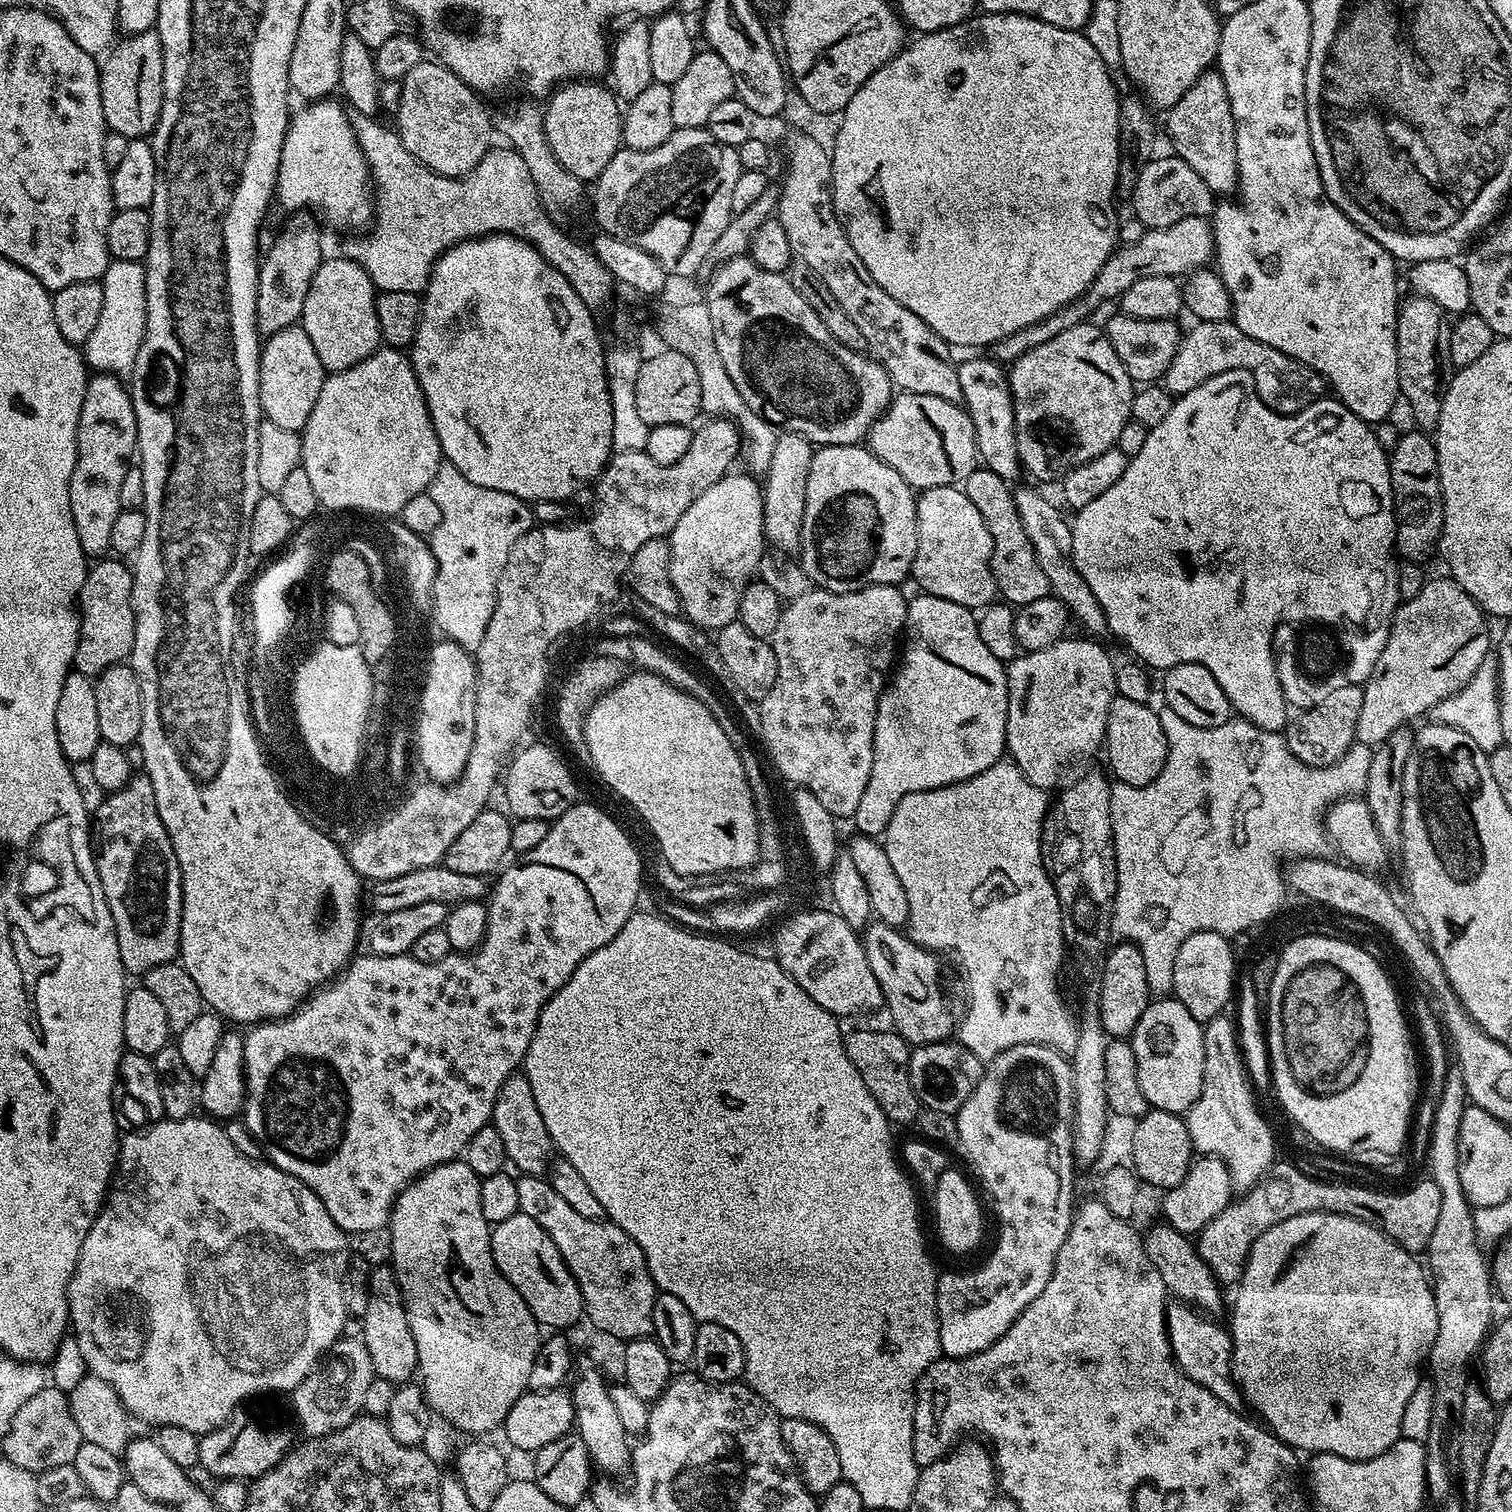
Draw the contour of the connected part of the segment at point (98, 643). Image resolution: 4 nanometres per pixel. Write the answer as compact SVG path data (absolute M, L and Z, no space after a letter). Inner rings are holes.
M100 558L89 567L78 597L80 641L76 647L75 671L93 678L110 666L125 663L132 655L136 615L132 609L132 568L120 558Z

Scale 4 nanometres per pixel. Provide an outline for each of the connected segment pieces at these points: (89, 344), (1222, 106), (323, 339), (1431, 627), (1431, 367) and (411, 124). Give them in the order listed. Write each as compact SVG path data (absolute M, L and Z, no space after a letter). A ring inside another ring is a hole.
M112 260L103 276L99 279L102 286L102 314L94 334L82 345L82 355L89 369L99 373L108 372L121 378L131 377L134 358L142 346L146 330L146 274L139 260L126 262Z
M1204 71L1184 96L1168 109L1162 120L1162 128L1168 131L1171 151L1194 168L1206 186L1215 194L1237 191L1238 146L1236 145L1236 123L1226 90L1226 82L1219 71Z
M337 254L333 260L321 259L310 282L310 290L306 290L306 306L302 306L298 323L310 337L325 373L350 370L350 366L358 366L358 362L370 358L370 354L381 347L377 295L378 289L372 283L371 275L355 261L343 254Z
M1425 579L1418 595L1403 601L1392 615L1386 646L1382 654L1378 654L1378 662L1370 678L1363 681L1362 710L1358 714L1356 727L1357 741L1365 746L1383 745L1390 734L1394 734L1394 730L1411 725L1411 720L1418 719L1423 712L1424 715L1431 713L1443 700L1462 690L1462 686L1474 678L1478 666L1489 659L1488 623L1490 620L1484 609L1479 608L1474 598L1470 598L1470 594L1466 594L1466 590L1462 590L1455 580Z
M1409 295L1409 300L1399 305L1396 313L1396 349L1398 350L1398 378L1400 394L1406 401L1412 416L1416 419L1415 427L1420 430L1434 430L1438 426L1438 418L1442 414L1442 402L1448 383L1452 381L1454 369L1450 362L1450 320L1438 306L1438 302L1430 302L1425 296Z
M423 58L416 66L411 67L406 72L403 79L400 80L401 84L401 102L398 105L398 114L394 123L394 131L400 136L402 143L406 146L406 150L410 150L410 154L414 154L414 158L418 158L418 162L422 162L430 170L434 170L443 176L465 176L467 172L472 172L478 166L478 162L482 162L484 155L488 153L489 148L493 147L494 140L494 116L488 108L483 104L481 93L475 92L466 82L462 82L462 78L458 78L458 74L451 72L446 65L440 63L435 58Z

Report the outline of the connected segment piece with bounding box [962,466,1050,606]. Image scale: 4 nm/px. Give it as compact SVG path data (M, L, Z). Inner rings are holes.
M978 466L970 478L964 480L962 490L966 498L974 502L978 514L982 514L982 522L986 522L986 530L990 530L992 535L991 570L997 593L1012 606L1046 598L1050 594L1046 574L1042 574L1042 566L1038 566L1038 554L1034 554L1034 546L1030 546L1030 537L1026 534L1026 526L1022 526L1018 506L1014 506L1013 489L1009 481L988 468Z

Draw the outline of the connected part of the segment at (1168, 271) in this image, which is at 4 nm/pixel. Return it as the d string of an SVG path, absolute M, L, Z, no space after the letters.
M1190 216L1174 222L1172 226L1166 226L1164 229L1149 228L1138 242L1117 247L1102 266L1102 270L1098 270L1094 282L1079 300L1064 308L1059 308L1045 320L1039 320L1037 324L1026 326L1022 330L1010 334L1006 339L999 340L994 345L995 359L1000 362L1017 360L1022 354L1026 354L1026 350L1034 350L1034 346L1038 346L1042 342L1050 342L1050 338L1054 338L1054 334L1062 334L1062 330L1070 330L1070 326L1085 323L1091 317L1088 315L1099 304L1104 304L1107 300L1115 301L1123 292L1130 290L1130 286L1134 286L1134 282L1138 282L1138 278L1154 278L1155 276L1184 278L1188 273L1205 267L1213 256L1212 229L1205 217Z

